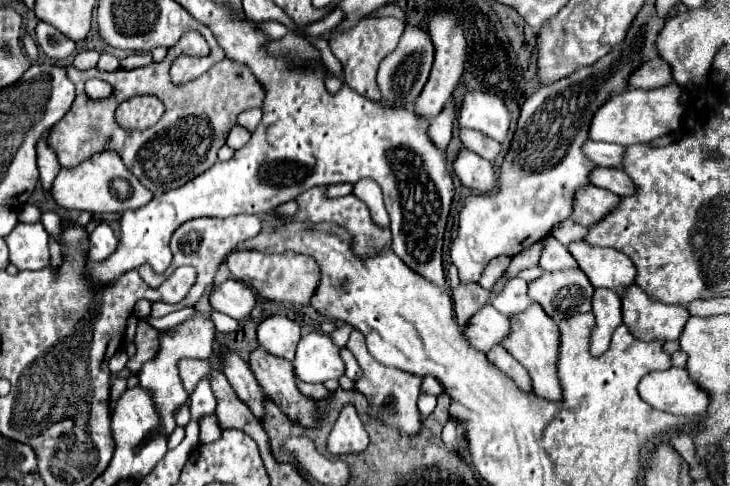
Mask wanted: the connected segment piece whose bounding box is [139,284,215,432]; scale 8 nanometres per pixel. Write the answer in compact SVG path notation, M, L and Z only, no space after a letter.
M211 284L205 292L205 296L197 302L195 306L195 316L187 318L183 324L177 324L169 330L161 332L161 344L159 344L159 352L155 354L153 360L145 362L141 372L139 372L139 384L143 388L149 388L153 392L153 398L157 400L157 408L161 408L161 414L165 416L165 430L173 432L175 428L175 412L189 404L189 394L183 388L183 382L179 378L179 360L181 358L199 358L205 360L211 356L213 352L213 338L215 338L215 324L211 322L211 304L209 304L209 296L213 292L215 284Z

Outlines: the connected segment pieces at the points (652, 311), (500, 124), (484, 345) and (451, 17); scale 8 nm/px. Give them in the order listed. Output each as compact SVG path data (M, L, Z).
M631 284L625 294L621 296L623 304L623 322L629 326L631 334L639 340L677 340L683 332L683 326L689 320L689 312L681 304L663 304L659 300L653 300L649 294L645 294L639 286Z
M469 92L459 108L459 126L479 130L485 136L505 142L511 126L511 114L499 96L485 92Z
M491 304L481 308L477 316L473 316L473 324L463 330L467 340L473 342L473 348L481 352L489 352L493 346L501 344L511 334L511 324L507 316L501 316Z
M451 10L435 12L433 16L429 16L427 24L431 28L431 36L433 36L433 44L435 44L437 52L435 52L435 62L433 62L429 82L425 84L421 96L415 102L415 112L419 116L425 116L427 120L433 120L443 110L445 102L451 98L453 88L457 86L457 82L459 82L459 78L463 74L463 64L465 64L465 58L467 58L467 42L465 42L461 22Z

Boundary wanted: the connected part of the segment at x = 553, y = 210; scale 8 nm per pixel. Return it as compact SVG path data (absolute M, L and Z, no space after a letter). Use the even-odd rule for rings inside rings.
M645 4L635 16L623 42L593 66L539 86L525 104L517 122L511 150L507 152L499 190L483 196L469 196L459 214L459 234L451 246L451 262L459 270L463 284L477 282L483 268L497 256L515 256L531 244L549 236L557 222L573 212L573 196L579 188L589 186L595 164L583 154L581 146L589 140L593 114L615 94L623 94L629 76L647 60L659 56L655 40L663 30L665 18L655 14L655 4ZM623 48L623 54L621 54Z

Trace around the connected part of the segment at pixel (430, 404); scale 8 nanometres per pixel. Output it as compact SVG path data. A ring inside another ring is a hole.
M421 393L417 404L420 414L427 417L435 409L437 405L437 397Z

